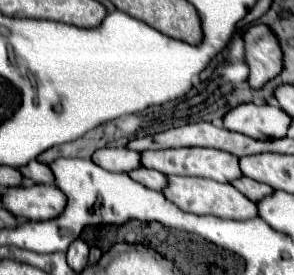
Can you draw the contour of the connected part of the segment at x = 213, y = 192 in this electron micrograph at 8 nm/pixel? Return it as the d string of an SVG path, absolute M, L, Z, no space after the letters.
M168 175L168 183L162 189L162 195L176 203L180 209L196 213L196 215L216 215L222 219L252 219L256 217L256 203L246 199L244 195L240 195L240 191L236 191L230 183L216 183L210 179L202 179L202 177L180 177L180 175Z

